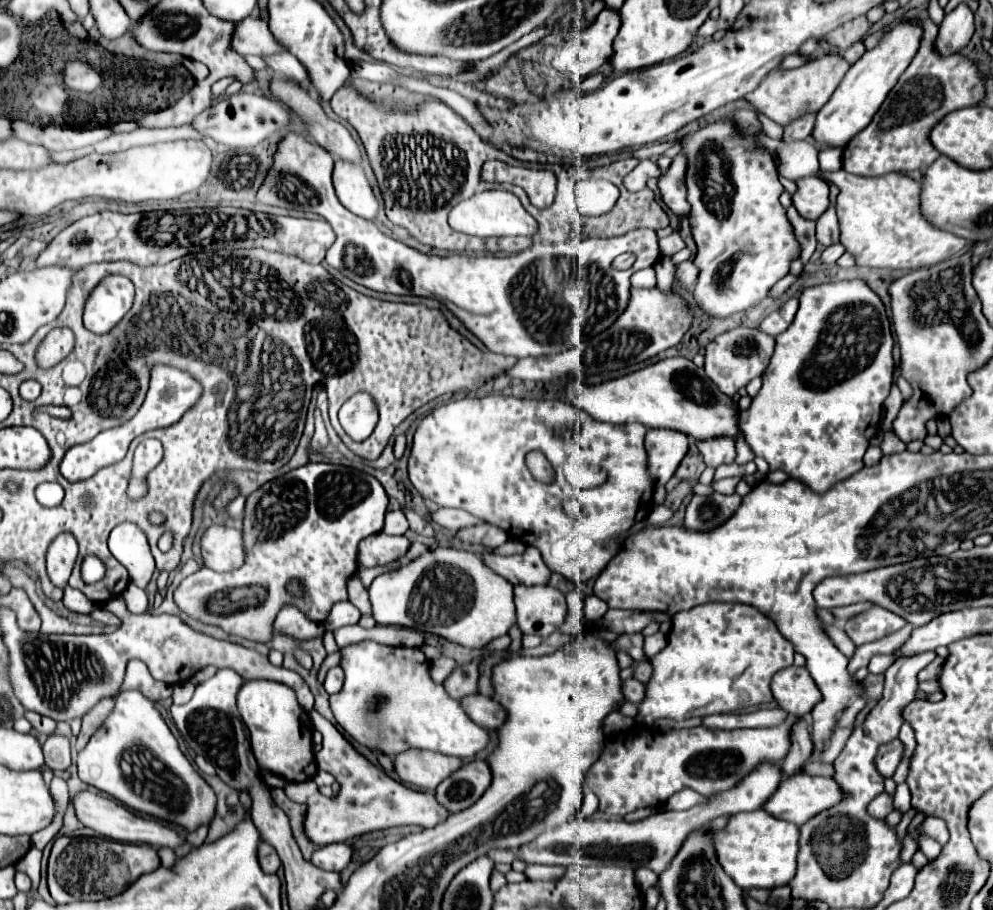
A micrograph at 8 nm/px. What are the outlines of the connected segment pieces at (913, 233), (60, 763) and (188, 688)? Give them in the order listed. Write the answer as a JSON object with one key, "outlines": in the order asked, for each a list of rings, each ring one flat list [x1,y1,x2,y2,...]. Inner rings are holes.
{"outlines":[[[845,170,819,172,825,182,839,188,835,212,841,230,841,244,855,256,857,266,889,268,889,270,917,270,939,264,957,254,967,242,953,234,935,230,919,214,919,182,891,172,879,178,853,176]],[[59,734,47,736,47,740,43,744,43,756,45,756,45,764,51,770,67,770,71,764,69,738,59,736]],[[183,682,183,684,175,684,173,686,173,704,187,704,193,696,195,686,191,682]]]}

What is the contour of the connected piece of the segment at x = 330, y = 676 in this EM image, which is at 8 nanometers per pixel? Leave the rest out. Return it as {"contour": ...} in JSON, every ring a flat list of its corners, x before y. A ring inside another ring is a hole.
{"contour":[[339,666,331,668,331,672,327,672,327,678,325,678,323,686,329,694,339,692,341,686,343,686,343,670]]}

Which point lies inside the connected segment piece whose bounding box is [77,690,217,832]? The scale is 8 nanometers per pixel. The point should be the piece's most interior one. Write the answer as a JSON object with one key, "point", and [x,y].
{"point":[133,757]}

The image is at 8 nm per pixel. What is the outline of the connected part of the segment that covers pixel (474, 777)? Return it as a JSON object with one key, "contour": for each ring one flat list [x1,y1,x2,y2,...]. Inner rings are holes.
{"contour":[[473,760,455,770,443,784,439,784,435,796,441,806,451,814,473,806,491,784,491,770,485,760]]}

